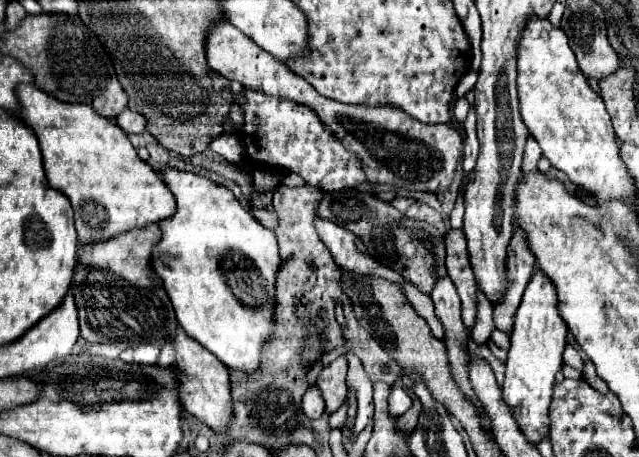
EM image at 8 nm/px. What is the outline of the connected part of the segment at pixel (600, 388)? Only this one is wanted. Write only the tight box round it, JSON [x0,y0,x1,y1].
[583,360,607,392]

